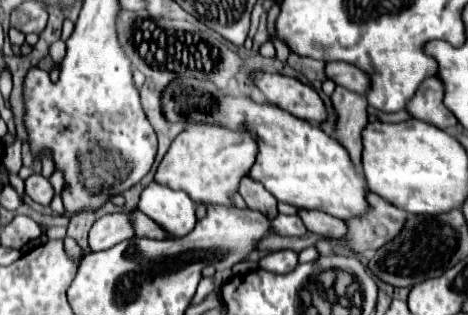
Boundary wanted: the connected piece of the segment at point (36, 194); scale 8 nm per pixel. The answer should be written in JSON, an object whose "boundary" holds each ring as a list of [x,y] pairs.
{"boundary":[[[34,174],[34,176],[30,176],[30,178],[26,180],[26,186],[28,186],[26,194],[28,194],[34,202],[38,202],[38,204],[42,204],[42,206],[48,206],[48,204],[50,204],[50,200],[52,200],[52,196],[54,196],[54,190],[52,190],[52,186],[50,186],[50,182],[48,182],[46,178],[42,178],[40,174]]]}

